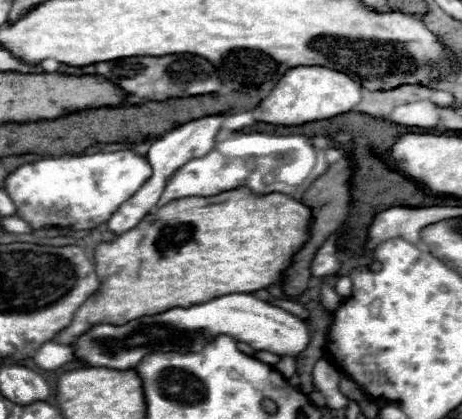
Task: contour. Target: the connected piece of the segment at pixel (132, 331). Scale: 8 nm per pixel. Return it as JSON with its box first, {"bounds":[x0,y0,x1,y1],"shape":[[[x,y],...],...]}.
{"bounds":[73,294,309,370],"shape":[[[227,294],[227,296],[219,296],[213,298],[209,302],[203,304],[195,304],[189,308],[171,308],[163,314],[155,314],[155,316],[143,316],[137,320],[131,320],[125,326],[111,326],[111,324],[103,324],[103,326],[95,326],[89,332],[85,332],[83,336],[77,338],[77,342],[73,344],[79,360],[87,366],[103,366],[103,368],[111,368],[111,370],[127,370],[133,368],[135,364],[141,362],[143,356],[151,354],[151,352],[199,352],[207,342],[211,342],[213,338],[217,338],[219,334],[227,334],[239,342],[249,344],[253,350],[267,350],[279,356],[297,356],[301,350],[305,350],[305,346],[309,344],[309,330],[307,324],[303,320],[299,320],[297,316],[293,316],[291,312],[285,312],[277,306],[269,306],[263,300],[257,300],[253,294]]]}

